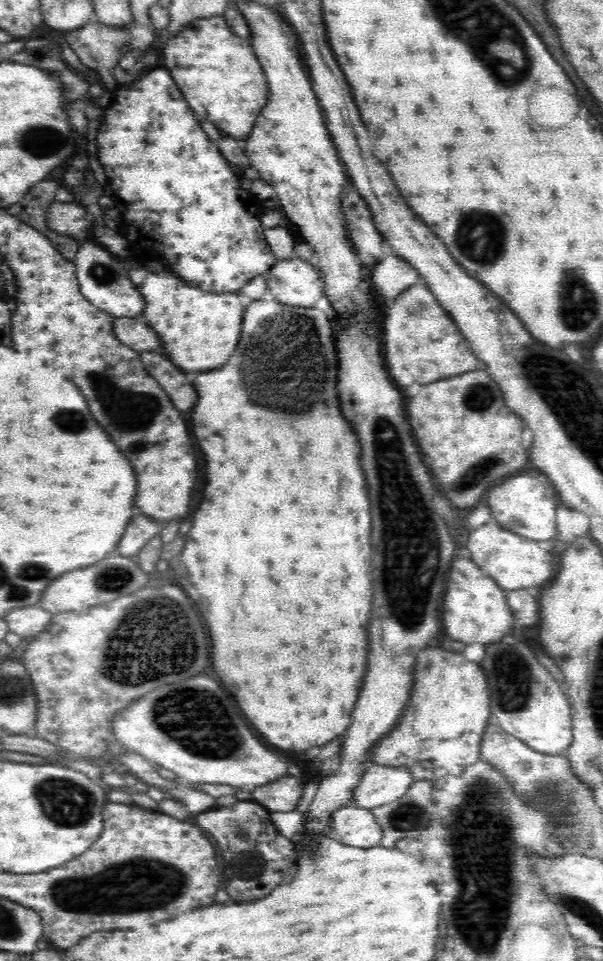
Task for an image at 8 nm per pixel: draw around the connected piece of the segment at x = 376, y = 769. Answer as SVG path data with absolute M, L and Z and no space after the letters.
M366 762L363 775L353 788L352 804L368 809L388 804L406 794L414 781L405 767L385 767Z

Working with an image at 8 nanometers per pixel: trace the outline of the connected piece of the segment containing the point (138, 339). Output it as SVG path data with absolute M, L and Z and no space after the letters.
M115 317L113 334L124 345L140 351L154 351L162 354L161 340L140 318Z

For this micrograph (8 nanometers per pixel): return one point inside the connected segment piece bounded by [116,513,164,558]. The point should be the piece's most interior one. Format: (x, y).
(140, 530)

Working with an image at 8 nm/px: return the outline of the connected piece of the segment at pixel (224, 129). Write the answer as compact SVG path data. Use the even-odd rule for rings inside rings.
M210 16L192 20L180 35L168 39L160 51L160 63L176 80L198 117L206 118L222 133L243 140L270 96L267 77L250 44L250 39L244 40L228 28L223 16Z

